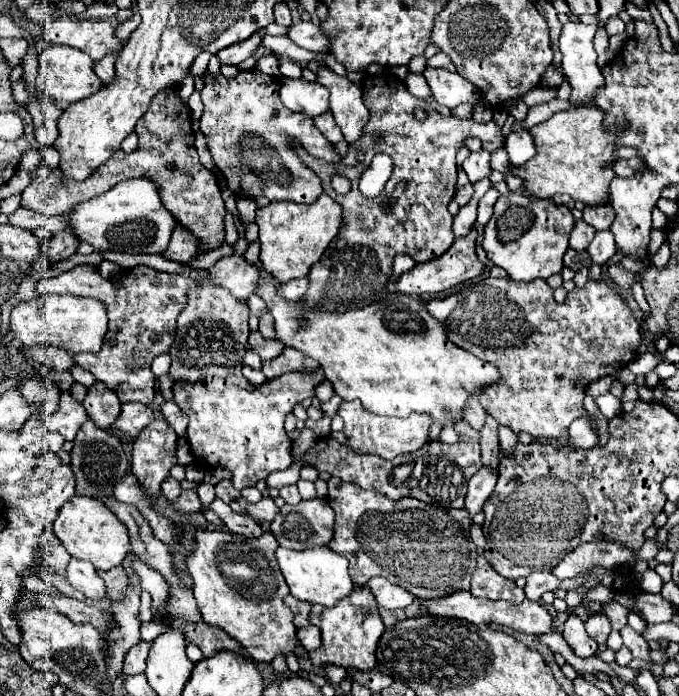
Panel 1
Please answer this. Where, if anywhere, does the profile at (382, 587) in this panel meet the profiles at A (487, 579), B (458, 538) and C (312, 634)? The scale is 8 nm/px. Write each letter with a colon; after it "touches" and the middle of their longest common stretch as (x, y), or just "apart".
A: apart
B: touches (392, 583)
C: apart

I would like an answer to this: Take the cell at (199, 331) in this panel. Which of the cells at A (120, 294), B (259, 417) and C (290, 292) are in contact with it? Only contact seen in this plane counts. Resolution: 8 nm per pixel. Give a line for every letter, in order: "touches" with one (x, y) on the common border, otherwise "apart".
A: touches (182, 312)
B: touches (189, 380)
C: apart

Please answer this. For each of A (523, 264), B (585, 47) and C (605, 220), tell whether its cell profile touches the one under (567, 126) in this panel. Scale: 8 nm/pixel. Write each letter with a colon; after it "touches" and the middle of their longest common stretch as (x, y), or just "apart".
A: touches (541, 197)
B: touches (583, 104)
C: touches (596, 206)

